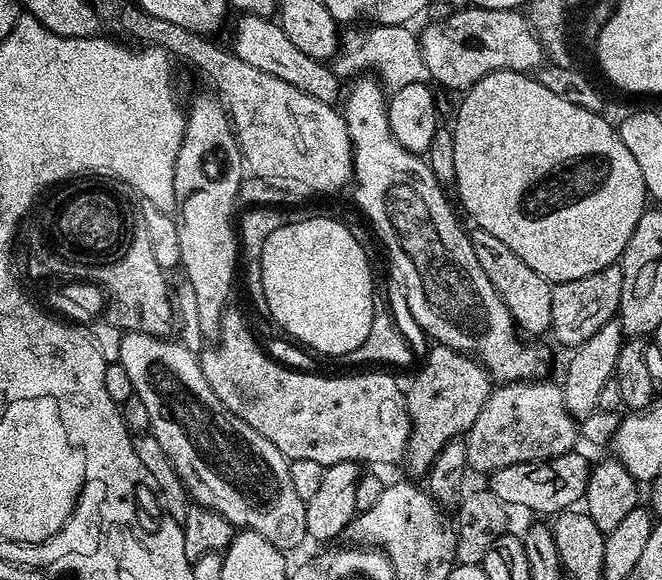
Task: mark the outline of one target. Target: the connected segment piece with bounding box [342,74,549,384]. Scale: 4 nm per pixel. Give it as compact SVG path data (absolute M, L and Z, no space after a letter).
M364 74L353 79L351 84L352 89L349 92L347 89L342 100L342 115L352 142L356 204L372 220L392 220L393 232L382 233L380 240L388 247L391 267L405 280L406 300L414 321L433 341L436 339L437 345L475 354L493 381L514 384L547 377L547 354L536 345L539 343L525 342L518 335L510 310L502 302L498 290L494 290L490 278L486 278L486 270L478 266L478 258L474 258L471 235L467 231L464 233L459 218L452 213L452 204L444 193L447 192L445 185L436 180L423 155L406 150L402 142L394 138L388 121L386 92L379 79L375 75Z

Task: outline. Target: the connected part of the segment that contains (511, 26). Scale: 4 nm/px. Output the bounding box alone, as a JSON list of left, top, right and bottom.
[418,6,545,94]

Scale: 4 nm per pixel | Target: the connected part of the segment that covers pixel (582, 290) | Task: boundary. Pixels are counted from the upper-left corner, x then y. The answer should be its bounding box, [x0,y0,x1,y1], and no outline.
[551,263,622,350]

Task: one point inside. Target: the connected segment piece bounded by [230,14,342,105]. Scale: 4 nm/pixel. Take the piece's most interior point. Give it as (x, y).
(258, 40)

